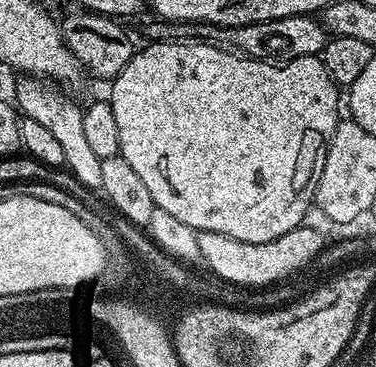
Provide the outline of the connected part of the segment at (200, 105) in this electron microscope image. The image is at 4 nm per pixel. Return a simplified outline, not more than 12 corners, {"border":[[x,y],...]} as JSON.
{"border":[[146,42],[119,154],[193,231],[302,226],[339,122],[316,55]]}

